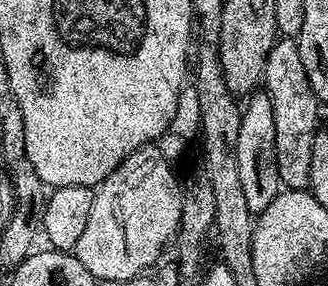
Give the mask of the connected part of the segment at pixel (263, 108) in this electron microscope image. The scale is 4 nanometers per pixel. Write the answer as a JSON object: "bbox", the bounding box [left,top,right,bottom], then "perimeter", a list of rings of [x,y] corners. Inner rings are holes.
{"bbox":[236,90,282,216],"perimeter":[[[256,90],[248,100],[243,100],[236,146],[238,177],[242,184],[243,196],[246,197],[246,209],[250,209],[253,216],[264,212],[266,205],[270,205],[270,201],[274,201],[274,197],[278,197],[282,190],[278,173],[274,109],[267,91]]]}

